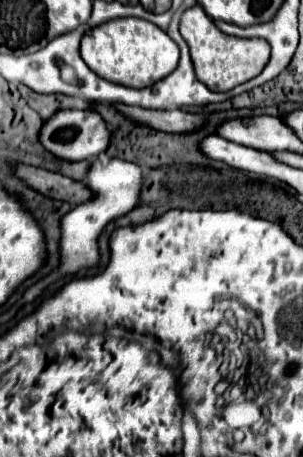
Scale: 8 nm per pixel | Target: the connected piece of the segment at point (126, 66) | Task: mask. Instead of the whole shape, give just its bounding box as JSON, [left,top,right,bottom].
[80,17,180,87]

